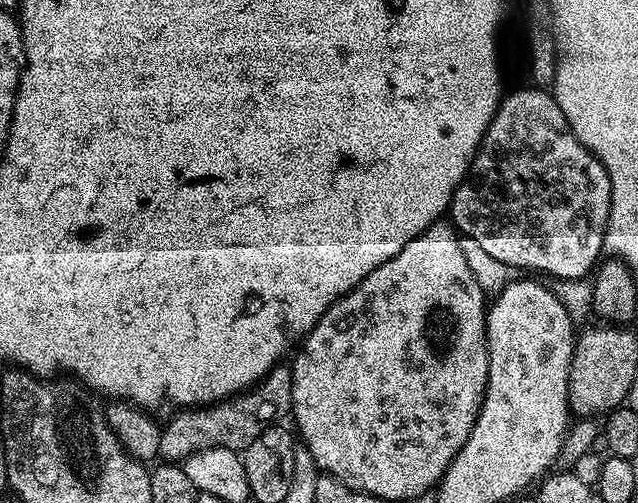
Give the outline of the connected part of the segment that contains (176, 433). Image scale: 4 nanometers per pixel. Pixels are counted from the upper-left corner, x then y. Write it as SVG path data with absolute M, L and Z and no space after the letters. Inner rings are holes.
M276 365L269 374L260 379L258 384L246 391L239 392L229 399L220 399L218 403L209 403L197 407L179 409L168 423L162 424L160 435L160 460L182 464L193 453L201 453L205 449L220 447L240 453L247 450L265 428L276 422L278 415L287 415L293 401L293 377L291 367Z

